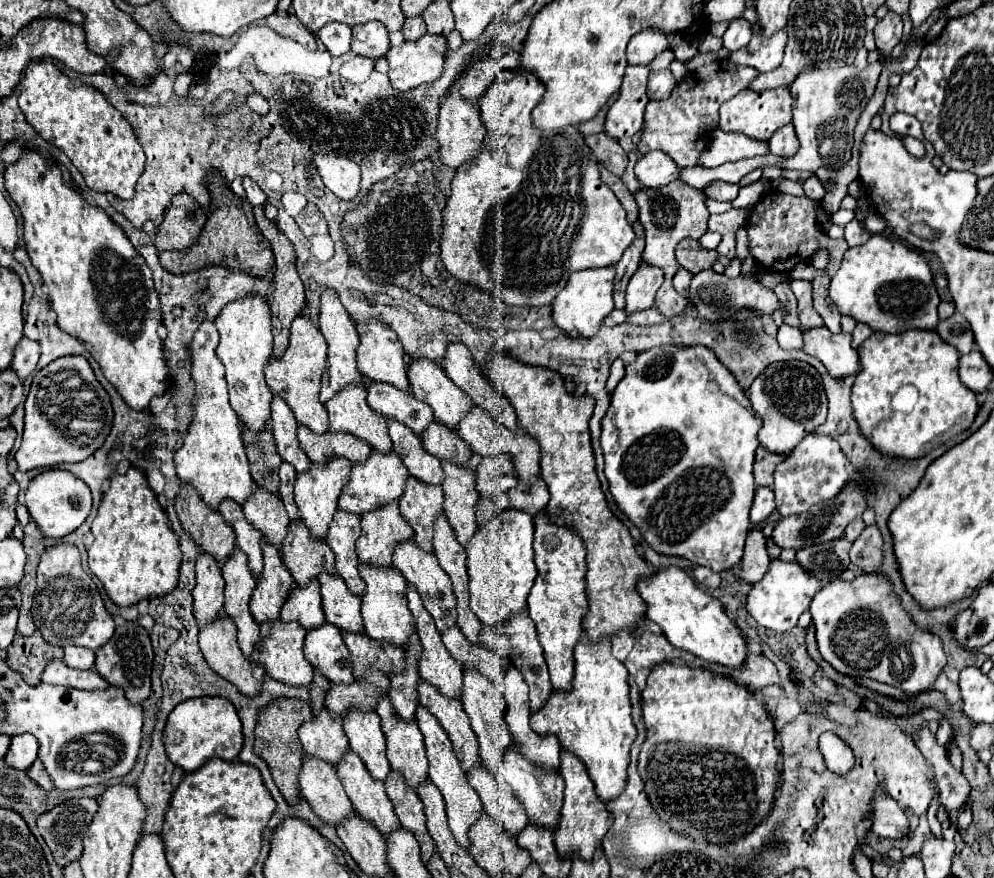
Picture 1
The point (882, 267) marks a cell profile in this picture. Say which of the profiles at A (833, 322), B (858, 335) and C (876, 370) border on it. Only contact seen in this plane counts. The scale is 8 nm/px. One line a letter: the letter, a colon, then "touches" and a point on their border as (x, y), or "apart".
A: touches (836, 307)
B: touches (866, 324)
C: touches (903, 331)

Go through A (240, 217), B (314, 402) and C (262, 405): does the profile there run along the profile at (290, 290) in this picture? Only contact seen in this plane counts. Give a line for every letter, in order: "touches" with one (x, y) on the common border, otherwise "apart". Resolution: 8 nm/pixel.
A: touches (265, 239)
B: touches (289, 337)
C: touches (271, 330)

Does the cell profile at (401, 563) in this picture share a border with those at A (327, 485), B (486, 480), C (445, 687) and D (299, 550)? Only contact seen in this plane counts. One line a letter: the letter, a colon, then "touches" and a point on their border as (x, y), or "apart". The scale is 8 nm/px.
A: apart
B: apart
C: touches (425, 608)
D: apart

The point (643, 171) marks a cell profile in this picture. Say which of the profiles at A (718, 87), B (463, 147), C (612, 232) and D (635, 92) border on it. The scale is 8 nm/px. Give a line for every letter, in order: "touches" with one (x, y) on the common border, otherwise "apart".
A: touches (663, 153)
B: apart
C: apart
D: apart

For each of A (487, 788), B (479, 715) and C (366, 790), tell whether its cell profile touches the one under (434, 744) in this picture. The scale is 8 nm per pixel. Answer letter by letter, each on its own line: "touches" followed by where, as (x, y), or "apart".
A: touches (476, 792)
B: apart
C: apart

